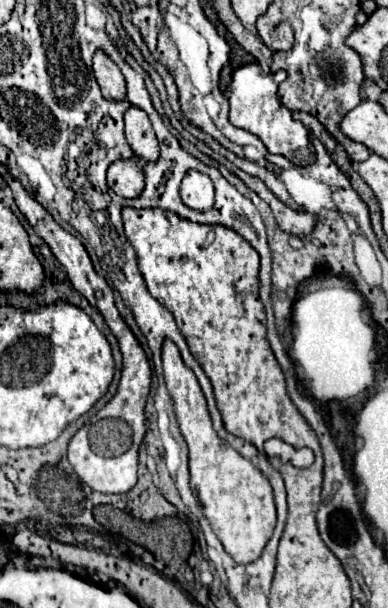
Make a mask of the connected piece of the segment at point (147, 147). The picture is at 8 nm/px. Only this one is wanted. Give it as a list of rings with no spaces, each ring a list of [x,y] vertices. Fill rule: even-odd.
[[[128,108],[128,112],[124,114],[124,122],[126,122],[126,140],[134,150],[134,154],[144,162],[156,162],[160,158],[160,148],[152,124],[148,120],[148,114],[142,112],[140,108]]]

